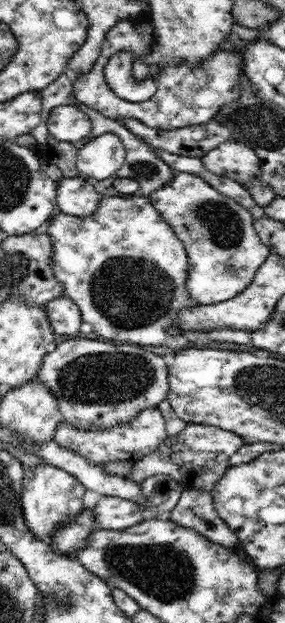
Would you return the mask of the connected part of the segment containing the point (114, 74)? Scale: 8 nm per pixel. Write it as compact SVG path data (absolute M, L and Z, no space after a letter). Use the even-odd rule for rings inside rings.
M129 51L114 53L104 67L104 76L108 86L117 97L133 103L151 99L157 89L157 84L151 76L136 81L131 71L133 54Z

